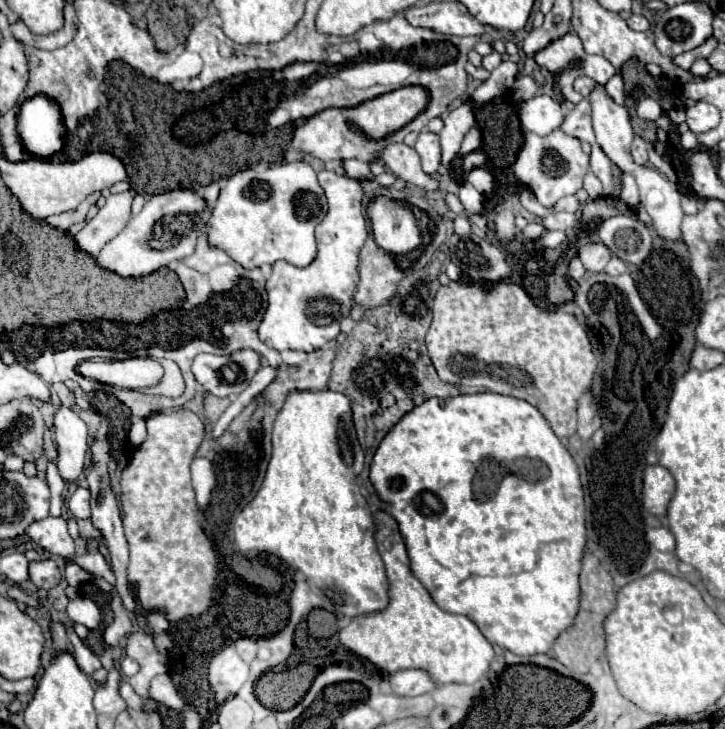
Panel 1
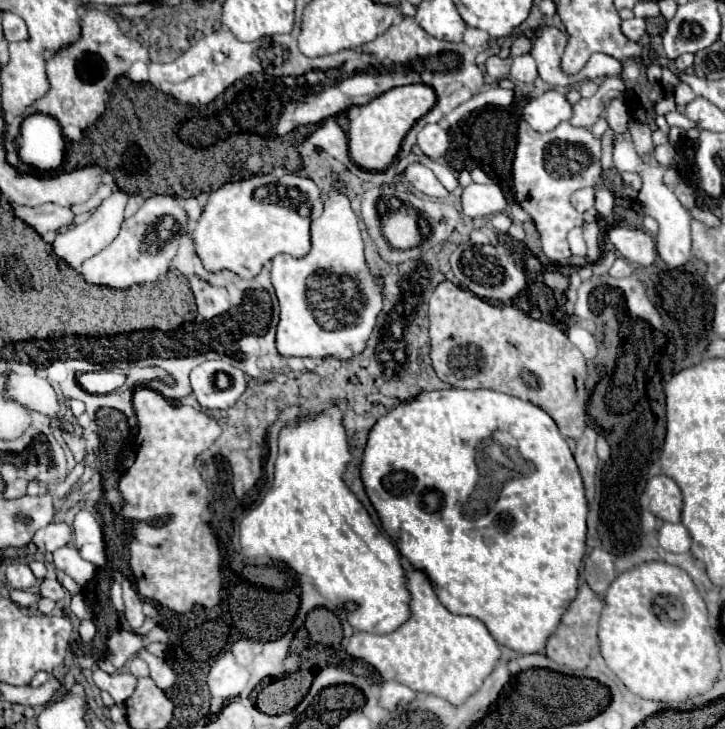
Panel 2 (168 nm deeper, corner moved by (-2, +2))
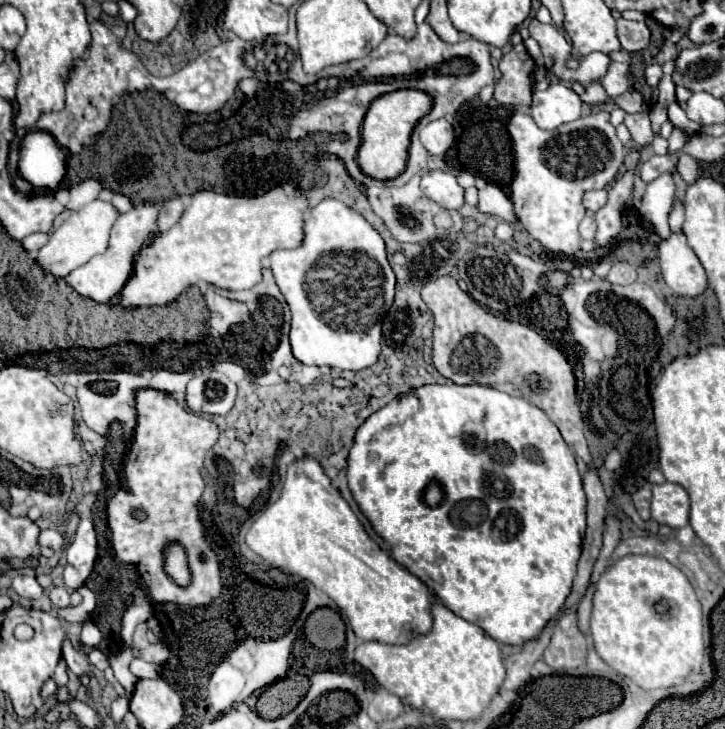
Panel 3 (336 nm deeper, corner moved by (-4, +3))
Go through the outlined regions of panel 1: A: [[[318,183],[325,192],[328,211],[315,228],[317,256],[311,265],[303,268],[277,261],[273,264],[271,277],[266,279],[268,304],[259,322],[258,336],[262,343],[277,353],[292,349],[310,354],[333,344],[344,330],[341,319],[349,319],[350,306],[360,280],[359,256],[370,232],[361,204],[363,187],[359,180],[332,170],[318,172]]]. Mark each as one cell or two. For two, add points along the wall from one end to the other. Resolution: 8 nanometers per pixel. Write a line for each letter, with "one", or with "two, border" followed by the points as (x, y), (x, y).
A: one

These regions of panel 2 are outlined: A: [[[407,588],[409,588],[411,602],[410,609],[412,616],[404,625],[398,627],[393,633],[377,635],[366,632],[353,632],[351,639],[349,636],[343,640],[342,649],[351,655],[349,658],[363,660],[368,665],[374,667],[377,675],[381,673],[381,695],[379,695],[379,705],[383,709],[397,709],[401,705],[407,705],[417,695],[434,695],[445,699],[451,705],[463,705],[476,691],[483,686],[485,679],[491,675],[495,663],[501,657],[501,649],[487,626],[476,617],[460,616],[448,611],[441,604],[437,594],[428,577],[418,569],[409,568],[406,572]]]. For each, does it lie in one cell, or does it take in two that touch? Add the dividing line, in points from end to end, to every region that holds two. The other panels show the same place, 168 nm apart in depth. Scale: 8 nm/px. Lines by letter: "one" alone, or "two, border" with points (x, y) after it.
A: two, border (381, 681), (396, 680), (409, 686), (417, 694)

